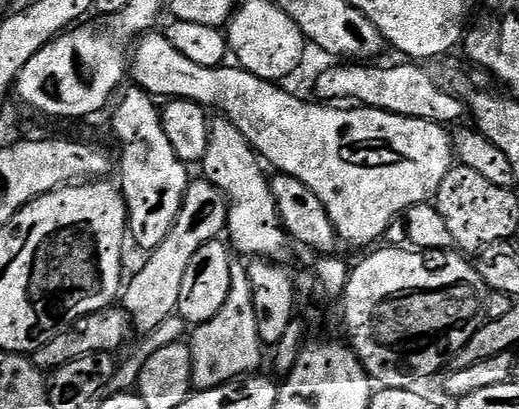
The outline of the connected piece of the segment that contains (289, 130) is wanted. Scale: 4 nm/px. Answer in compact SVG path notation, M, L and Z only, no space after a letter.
M147 32L137 39L128 62L128 74L132 82L134 78L133 85L137 89L145 90L155 99L183 98L189 102L199 102L207 108L215 106L221 117L240 128L255 151L267 163L270 161L277 173L300 180L300 184L312 188L312 192L320 196L343 247L373 247L373 242L377 238L381 239L387 228L405 210L421 202L430 202L437 195L444 176L448 176L448 172L456 165L451 131L446 131L449 129L441 122L396 116L383 110L339 108L334 104L305 102L281 90L281 85L265 82L260 76L252 76L252 72L243 70L237 64L204 68L188 60L188 56L176 52L162 32Z

